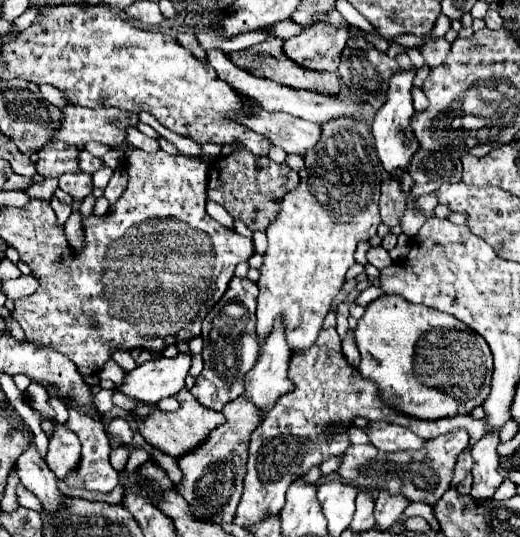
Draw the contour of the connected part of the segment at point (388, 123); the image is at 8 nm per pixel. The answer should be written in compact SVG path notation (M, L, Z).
M416 68L396 70L392 74L390 84L388 84L388 92L386 92L386 102L376 112L376 118L372 122L374 146L376 146L376 152L378 152L378 158L382 160L384 168L388 172L392 172L394 168L406 168L410 156L420 148L418 146L418 140L412 136L412 128L410 128L410 118L412 118L412 112L414 112L410 90L412 90L414 76L416 76Z

